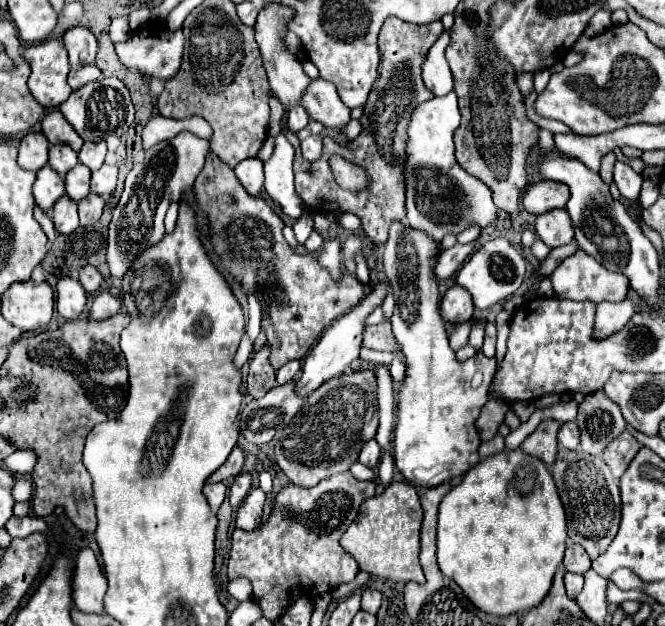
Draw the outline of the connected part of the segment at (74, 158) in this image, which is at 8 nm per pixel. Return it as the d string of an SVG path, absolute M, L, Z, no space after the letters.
M52 145L48 163L52 169L56 169L56 173L66 175L78 163L78 153L68 149L68 145Z

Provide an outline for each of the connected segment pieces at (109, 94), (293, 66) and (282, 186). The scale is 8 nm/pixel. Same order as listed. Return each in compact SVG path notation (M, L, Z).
M114 77L100 79L76 89L58 109L84 141L102 141L108 133L124 135L134 123L134 105L130 101L130 93L126 85Z
M272 3L266 5L260 15L258 21L254 25L256 31L256 43L260 47L262 59L264 59L264 69L268 73L268 83L270 89L276 93L276 97L282 101L282 105L286 107L296 107L298 99L302 97L304 89L310 85L310 77L302 71L302 63L296 55L292 55L286 47L286 33L288 33L288 21L294 17L294 9L288 5L280 5L280 3Z
M288 109L282 115L282 131L275 138L274 153L264 163L264 173L266 173L264 189L276 203L282 205L282 211L288 217L298 219L302 215L302 199L294 189L294 148L285 136L286 117L288 117Z

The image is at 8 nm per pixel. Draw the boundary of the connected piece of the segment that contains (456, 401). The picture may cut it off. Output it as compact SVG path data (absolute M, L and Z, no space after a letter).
M400 223L390 227L390 237L384 251L384 271L392 285L392 295L396 297L392 331L402 347L402 353L408 359L406 379L400 389L398 401L398 423L394 429L394 459L396 467L406 477L406 481L420 487L436 487L440 483L446 483L452 477L464 475L468 469L472 469L472 465L480 461L480 437L474 427L474 421L488 401L488 385L496 373L496 361L488 359L484 353L476 353L472 359L460 363L456 361L454 351L448 345L444 321L438 311L438 281L430 269L434 255L438 253L438 245L426 233L402 227Z

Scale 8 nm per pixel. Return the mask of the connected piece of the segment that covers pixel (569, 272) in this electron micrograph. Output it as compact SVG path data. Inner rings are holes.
M578 249L572 257L564 259L558 269L552 271L552 275L548 275L548 279L552 281L552 291L556 299L572 299L572 301L592 301L592 303L602 303L602 301L624 301L626 299L626 291L628 291L628 277L620 275L620 273L612 273L608 269L604 269L596 259L588 257L582 249Z

